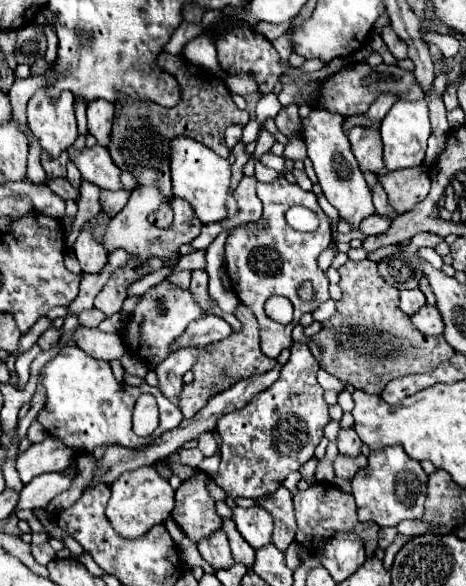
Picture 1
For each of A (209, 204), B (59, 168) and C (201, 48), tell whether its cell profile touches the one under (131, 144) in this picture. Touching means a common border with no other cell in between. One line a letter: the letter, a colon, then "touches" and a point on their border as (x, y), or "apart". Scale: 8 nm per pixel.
A: touches (197, 141)
B: apart
C: touches (199, 66)

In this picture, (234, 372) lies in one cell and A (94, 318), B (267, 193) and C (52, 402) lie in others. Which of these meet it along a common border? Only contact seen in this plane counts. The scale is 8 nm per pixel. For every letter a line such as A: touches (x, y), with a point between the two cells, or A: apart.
A: apart
B: touches (257, 323)
C: touches (181, 411)

